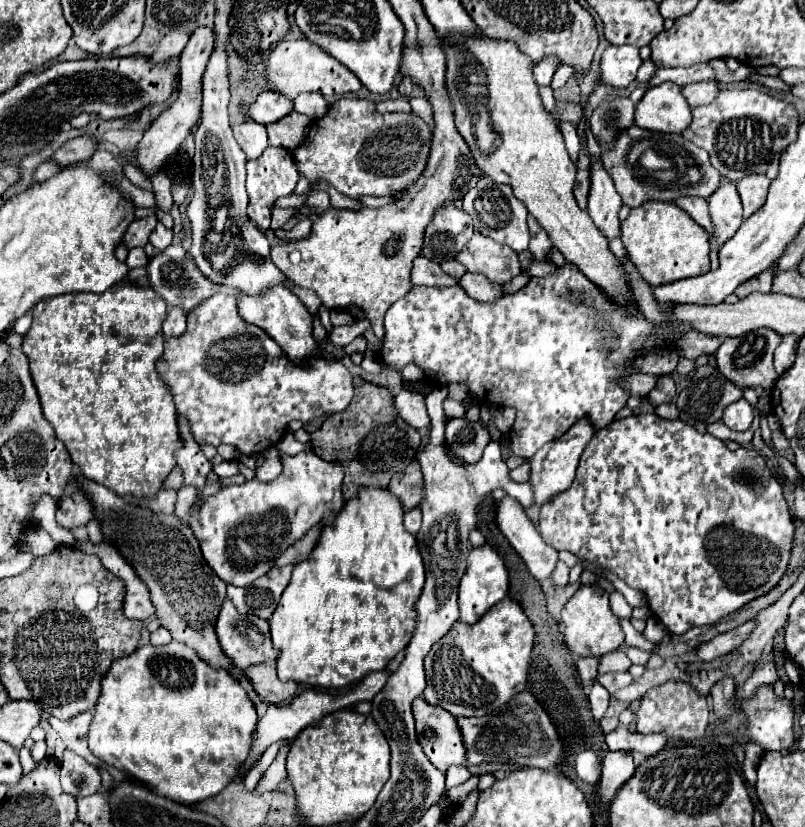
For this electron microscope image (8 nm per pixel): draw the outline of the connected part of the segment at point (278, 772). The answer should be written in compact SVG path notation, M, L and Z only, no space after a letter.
M288 740L288 746L284 746L284 748L280 750L280 754L278 754L278 758L272 762L272 766L270 766L266 772L262 772L262 776L264 776L266 780L278 782L278 784L280 784L282 780L286 780L286 754L288 754L290 744L292 744L292 740Z

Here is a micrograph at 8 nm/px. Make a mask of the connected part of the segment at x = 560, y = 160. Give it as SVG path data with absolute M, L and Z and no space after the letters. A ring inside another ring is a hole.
M480 36L476 44L456 44L456 48L444 48L444 54L446 54L446 88L454 106L456 128L464 136L476 166L492 180L512 186L514 196L548 232L550 242L562 252L566 262L574 264L590 282L594 282L606 294L606 298L612 302L616 310L620 310L624 316L628 314L638 316L640 304L634 298L634 288L626 278L622 262L610 252L606 236L596 228L596 224L592 224L592 218L584 210L580 210L574 200L572 188L576 184L576 164L570 160L566 152L560 128L554 124L554 120L540 102L538 86L532 74L534 66L532 60L528 60L528 56L524 56L514 44L506 40L488 40L486 36ZM482 126L490 136L484 136L480 132Z

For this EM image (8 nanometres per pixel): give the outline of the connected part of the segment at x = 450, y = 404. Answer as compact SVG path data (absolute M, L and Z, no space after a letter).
M446 398L444 400L444 412L448 418L456 418L456 416L462 416L466 412L464 404L460 404L458 400L452 400L452 398Z

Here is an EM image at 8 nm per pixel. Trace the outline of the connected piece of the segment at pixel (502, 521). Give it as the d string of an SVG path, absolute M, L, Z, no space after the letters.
M506 496L498 504L496 524L508 538L512 548L522 556L526 568L536 580L552 576L558 562L558 552L542 540L540 532L514 498Z

